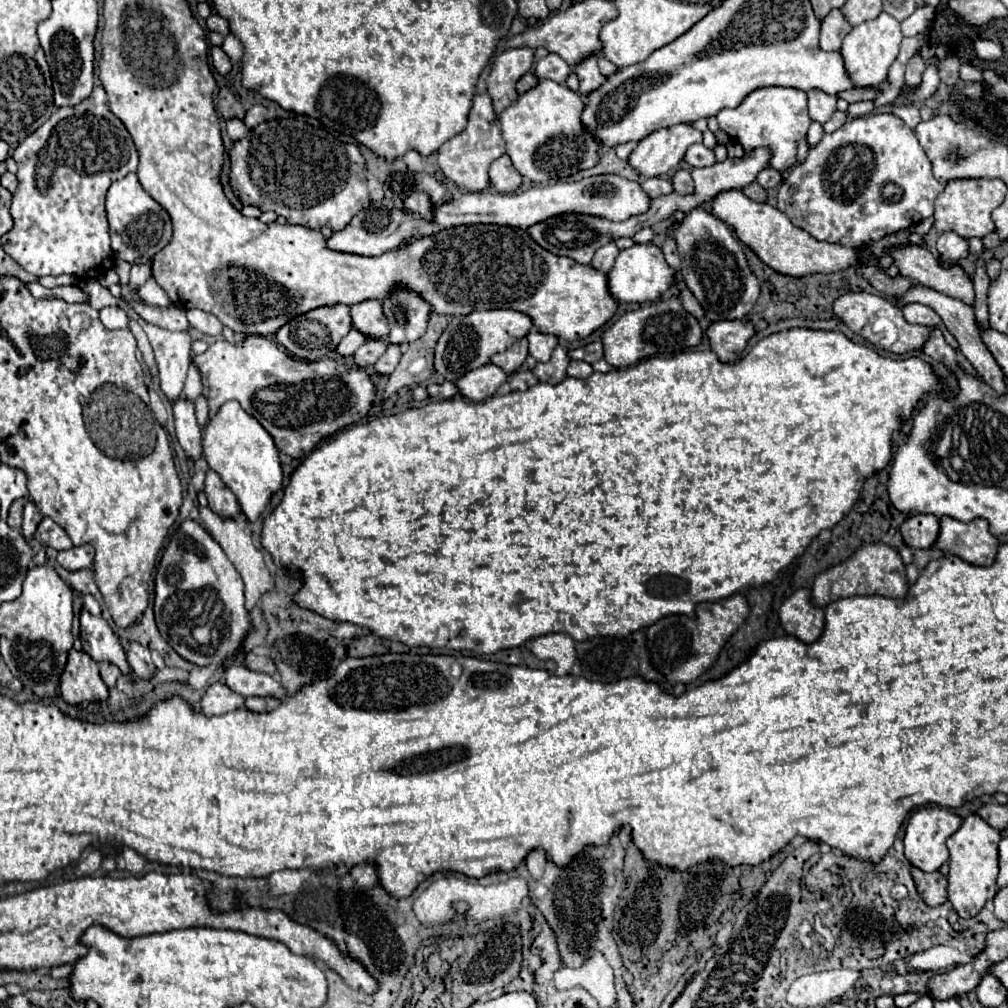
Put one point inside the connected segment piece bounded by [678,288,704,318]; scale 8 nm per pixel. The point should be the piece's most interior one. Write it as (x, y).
(686, 297)

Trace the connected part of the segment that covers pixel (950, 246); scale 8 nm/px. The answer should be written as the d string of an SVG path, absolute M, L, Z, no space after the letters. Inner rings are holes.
M952 232L940 234L936 248L944 262L958 262L960 258L964 258L968 254L968 242Z

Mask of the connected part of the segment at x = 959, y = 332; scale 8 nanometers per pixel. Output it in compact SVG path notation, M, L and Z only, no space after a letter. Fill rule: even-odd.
M914 286L914 288L910 288L910 290L908 290L904 296L900 296L894 304L896 304L896 306L904 306L904 304L910 304L910 302L928 304L928 306L942 318L944 326L954 334L954 338L956 338L958 344L960 344L962 354L972 362L972 366L978 370L978 374L982 376L982 380L984 380L988 386L992 386L998 394L1004 394L1006 382L1004 382L1002 368L998 366L998 362L994 360L994 356L990 354L990 350L984 346L984 342L982 342L982 338L980 338L980 332L978 332L978 328L976 328L976 324L974 324L974 308L972 308L972 306L964 304L962 300L950 298L950 296L942 294L942 292L936 292L936 290L932 290L932 288L926 288L926 286Z

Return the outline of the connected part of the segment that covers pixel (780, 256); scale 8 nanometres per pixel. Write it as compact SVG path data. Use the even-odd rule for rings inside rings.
M726 190L714 198L712 204L714 214L734 228L738 238L750 246L756 256L774 268L780 274L788 276L804 276L812 272L838 272L848 266L858 264L858 250L846 248L840 244L820 242L812 238L806 230L800 230L798 226L792 226L792 222L774 206L766 202L754 202L748 196L744 196L742 190Z

